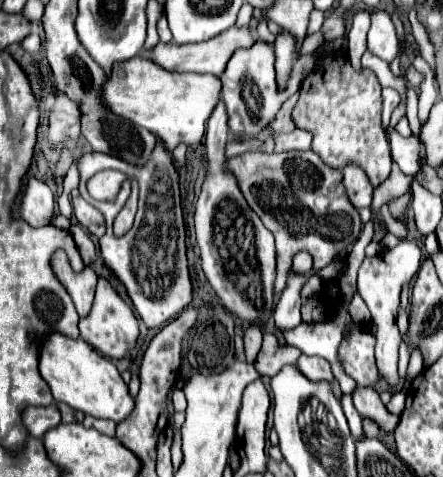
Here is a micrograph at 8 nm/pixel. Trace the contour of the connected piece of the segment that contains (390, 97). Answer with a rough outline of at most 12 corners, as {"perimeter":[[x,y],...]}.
{"perimeter":[[382,89],[384,127],[390,123],[390,113],[400,103],[396,89]]}

